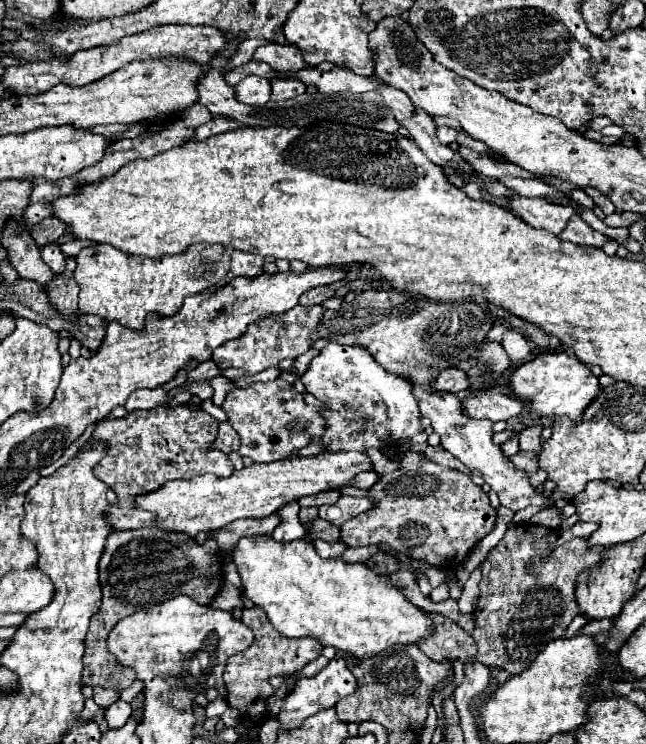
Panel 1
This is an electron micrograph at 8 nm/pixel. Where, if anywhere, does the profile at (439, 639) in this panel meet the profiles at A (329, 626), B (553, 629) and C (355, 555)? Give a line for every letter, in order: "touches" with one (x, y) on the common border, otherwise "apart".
A: touches (433, 631)
B: touches (475, 644)
C: apart

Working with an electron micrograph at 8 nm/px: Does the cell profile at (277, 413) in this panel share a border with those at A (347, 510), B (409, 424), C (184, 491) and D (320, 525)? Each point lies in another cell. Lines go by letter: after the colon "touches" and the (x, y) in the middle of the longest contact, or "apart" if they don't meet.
A: apart
B: touches (325, 424)
C: touches (273, 461)
D: apart

